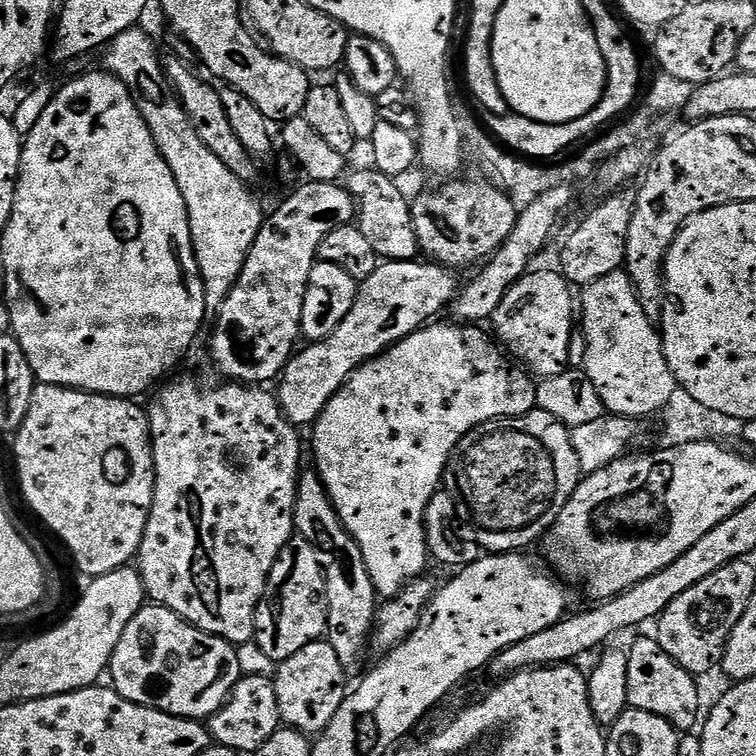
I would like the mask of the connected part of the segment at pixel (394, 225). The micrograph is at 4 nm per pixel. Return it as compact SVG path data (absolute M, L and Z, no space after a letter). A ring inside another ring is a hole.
M367 167L357 172L349 171L346 176L348 193L356 202L355 223L362 234L366 234L381 261L417 259L416 232L410 223L409 197L404 197L403 190L396 185L399 183L393 177L376 171L375 167Z

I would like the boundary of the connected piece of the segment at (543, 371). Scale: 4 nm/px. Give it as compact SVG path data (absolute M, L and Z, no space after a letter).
M532 270L512 285L512 289L502 298L498 310L492 315L490 324L491 327L496 327L495 339L503 345L513 361L519 362L529 373L537 377L557 376L569 367L568 359L572 356L572 308L574 312L574 296L572 300L571 291L573 292L573 289L559 271Z

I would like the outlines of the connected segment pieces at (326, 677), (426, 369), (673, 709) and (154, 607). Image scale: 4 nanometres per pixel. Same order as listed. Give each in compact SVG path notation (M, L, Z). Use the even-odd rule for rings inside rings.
M324 638L316 640L310 646L302 646L302 650L298 650L298 654L279 661L274 673L274 683L278 694L281 721L287 727L296 728L305 734L323 733L324 727L330 722L330 718L334 718L334 714L338 714L338 706L342 706L344 701L346 695L344 679L346 679L346 673L342 662L338 662L338 654L334 654L334 646L330 646L327 639Z
M463 322L440 323L429 323L427 326L419 328L414 334L402 338L391 348L381 352L379 356L364 361L353 372L352 377L337 390L336 397L324 407L322 414L316 419L315 425L311 429L311 432L313 431L312 452L316 455L315 471L319 472L322 482L330 494L330 502L334 506L342 526L346 526L346 530L352 535L354 542L358 542L358 546L362 550L362 558L366 562L366 570L370 574L370 582L374 582L374 590L377 597L380 598L391 598L398 595L409 582L421 579L425 575L424 567L430 564L430 553L424 529L426 506L430 506L430 498L434 498L434 494L441 491L448 459L458 446L458 442L470 430L477 428L479 424L485 424L491 420L502 420L510 416L521 416L536 408L536 384L533 377L523 367L513 363L498 347L497 341L489 333L488 337L483 332L483 327Z
M654 638L636 640L628 654L628 707L646 710L646 714L658 714L658 718L666 718L681 734L688 734L701 719L700 688L697 677L691 672L682 670L670 654L662 650L662 646Z
M154 603L140 608L138 614L130 618L130 626L122 630L122 638L118 638L118 646L114 646L110 665L111 687L122 698L147 708L162 710L166 714L201 722L207 721L209 716L213 716L227 702L241 675L236 648L227 640L198 630L169 608Z

